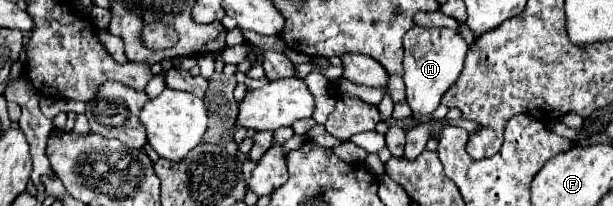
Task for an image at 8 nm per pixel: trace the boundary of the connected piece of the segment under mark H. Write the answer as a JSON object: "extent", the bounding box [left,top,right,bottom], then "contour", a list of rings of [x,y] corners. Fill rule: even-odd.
{"extent":[404,25,468,117],"contour":[[[414,25],[404,35],[404,83],[406,101],[414,117],[426,117],[440,105],[442,95],[456,83],[460,71],[464,69],[464,55],[468,51],[466,41],[458,31],[444,27],[420,27]]]}

